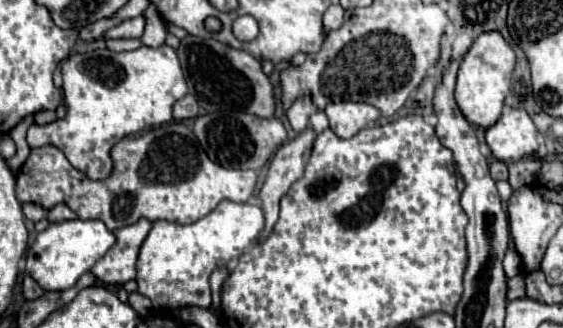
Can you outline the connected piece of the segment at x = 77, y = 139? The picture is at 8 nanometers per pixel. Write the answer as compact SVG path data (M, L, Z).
M141 46L131 52L111 52L107 48L99 48L93 52L85 54L71 54L63 64L63 90L67 96L67 116L55 122L49 122L45 126L33 124L27 130L27 144L31 148L39 146L57 146L65 158L71 162L73 168L89 176L91 180L105 180L113 172L113 158L111 158L111 148L115 140L119 142L123 136L137 134L145 128L161 126L171 122L171 110L173 104L187 94L187 84L177 60L177 54L169 46L161 48L149 48Z

